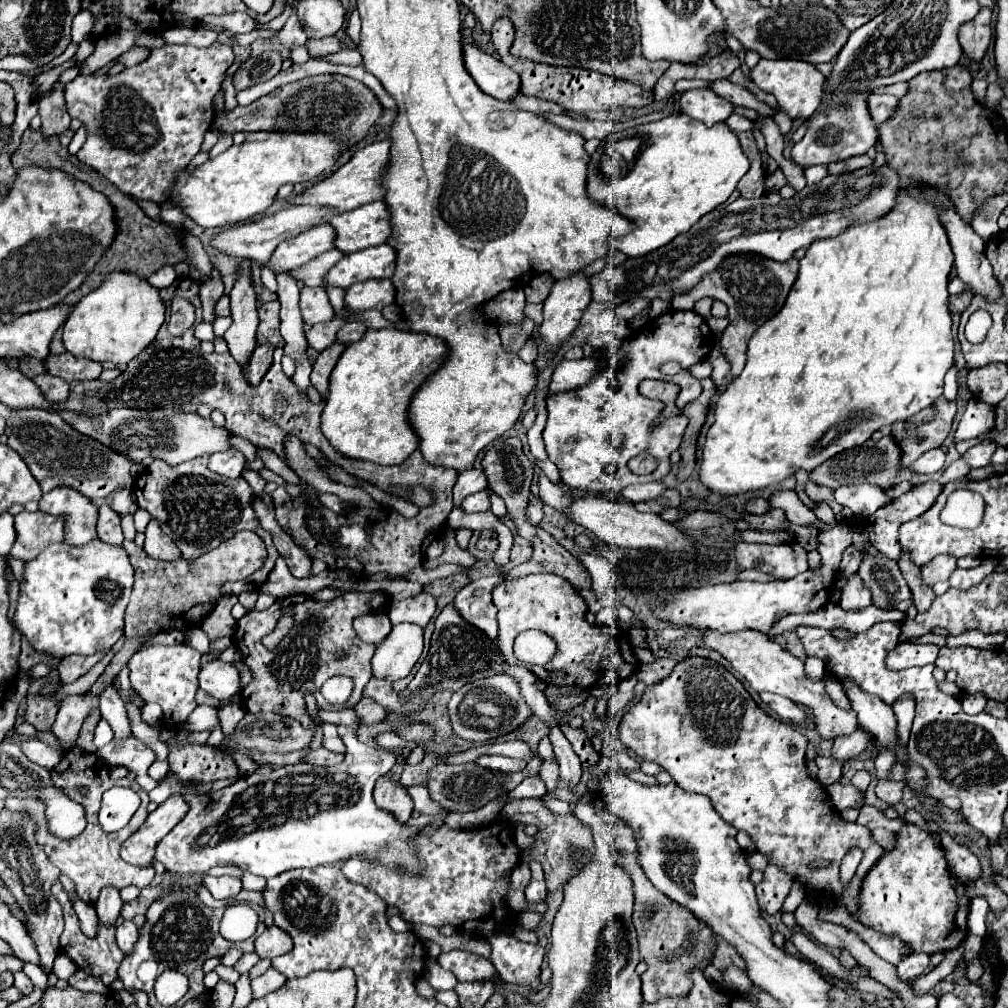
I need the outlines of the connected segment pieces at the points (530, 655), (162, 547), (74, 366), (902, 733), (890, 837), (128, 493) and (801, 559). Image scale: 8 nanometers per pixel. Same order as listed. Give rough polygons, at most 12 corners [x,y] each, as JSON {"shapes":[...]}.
{"shapes":[[[542,630],[516,636],[514,654],[526,664],[546,664],[556,640]],[[158,520],[146,528],[144,550],[158,560],[180,558],[180,550]],[[70,352],[50,354],[48,374],[66,382],[94,380],[100,362]],[[900,698],[894,706],[898,746],[908,742],[914,700]],[[874,829],[871,837],[882,847],[892,849],[896,834],[885,829]],[[132,490],[114,494],[112,510],[120,516],[136,512],[136,498]],[[734,542],[736,564],[774,578],[808,568],[800,544]]]}

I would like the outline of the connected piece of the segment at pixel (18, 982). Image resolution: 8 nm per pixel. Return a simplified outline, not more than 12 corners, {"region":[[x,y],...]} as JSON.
{"region":[[16,972],[14,986],[24,996],[34,990],[24,972]]}

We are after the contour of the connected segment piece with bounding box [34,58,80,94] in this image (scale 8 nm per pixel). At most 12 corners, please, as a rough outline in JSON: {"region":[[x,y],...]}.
{"region":[[74,58],[34,78],[38,92],[52,90],[60,72],[80,66]]}

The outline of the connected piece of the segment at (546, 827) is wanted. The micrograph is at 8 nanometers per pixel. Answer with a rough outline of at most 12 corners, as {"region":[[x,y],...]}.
{"region":[[540,798],[508,800],[500,816],[536,824],[548,892],[594,854],[590,828],[552,814]]}

